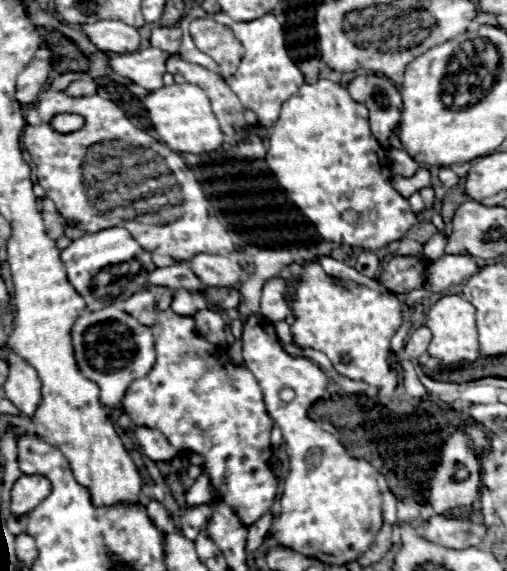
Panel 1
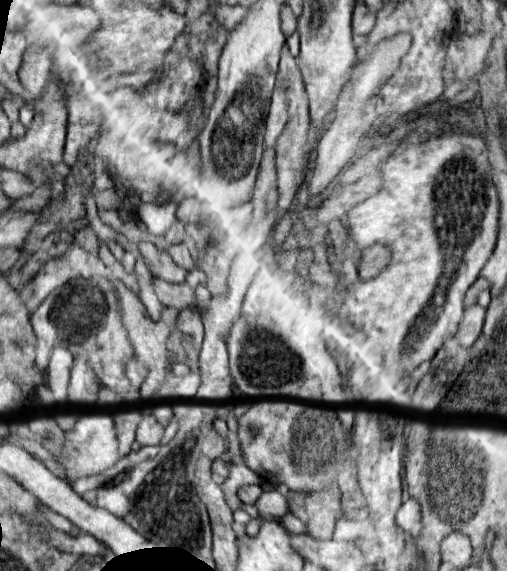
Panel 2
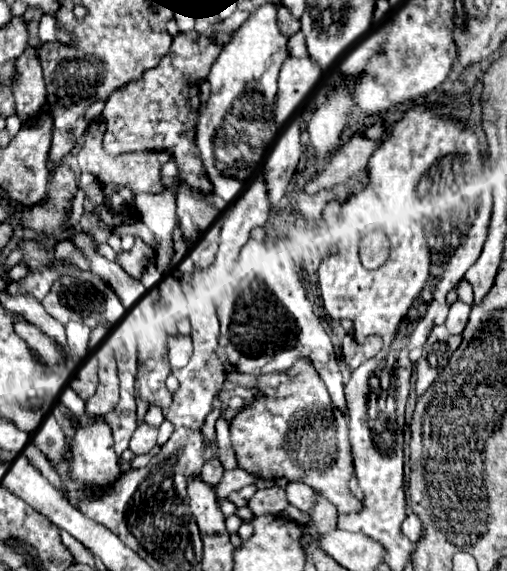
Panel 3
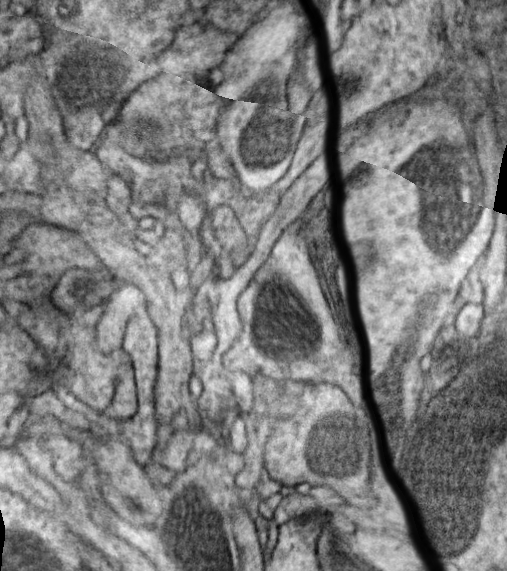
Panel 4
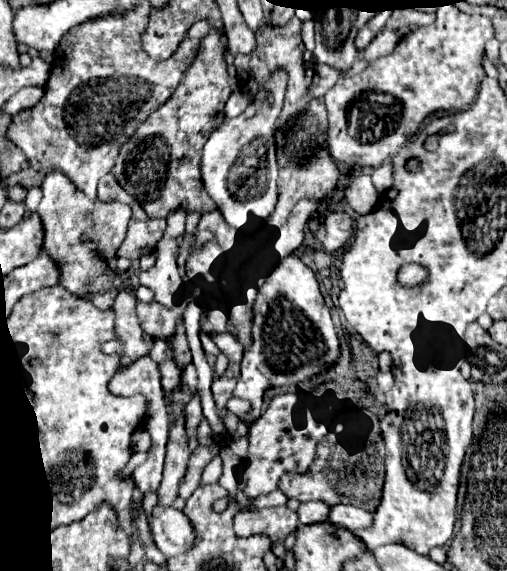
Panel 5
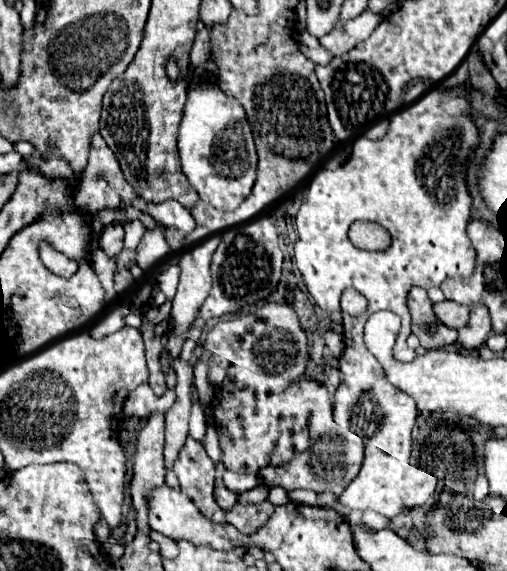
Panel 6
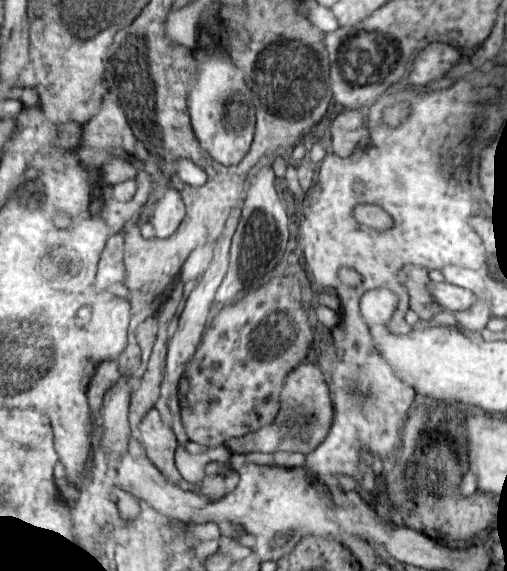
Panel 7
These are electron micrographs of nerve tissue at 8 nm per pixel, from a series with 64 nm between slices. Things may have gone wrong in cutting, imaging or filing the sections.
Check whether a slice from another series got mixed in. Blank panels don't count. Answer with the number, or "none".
1

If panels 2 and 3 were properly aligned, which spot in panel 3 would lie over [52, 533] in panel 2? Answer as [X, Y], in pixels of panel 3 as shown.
[42, 539]

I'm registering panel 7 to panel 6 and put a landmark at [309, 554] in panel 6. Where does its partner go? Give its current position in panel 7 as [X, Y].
[277, 517]

